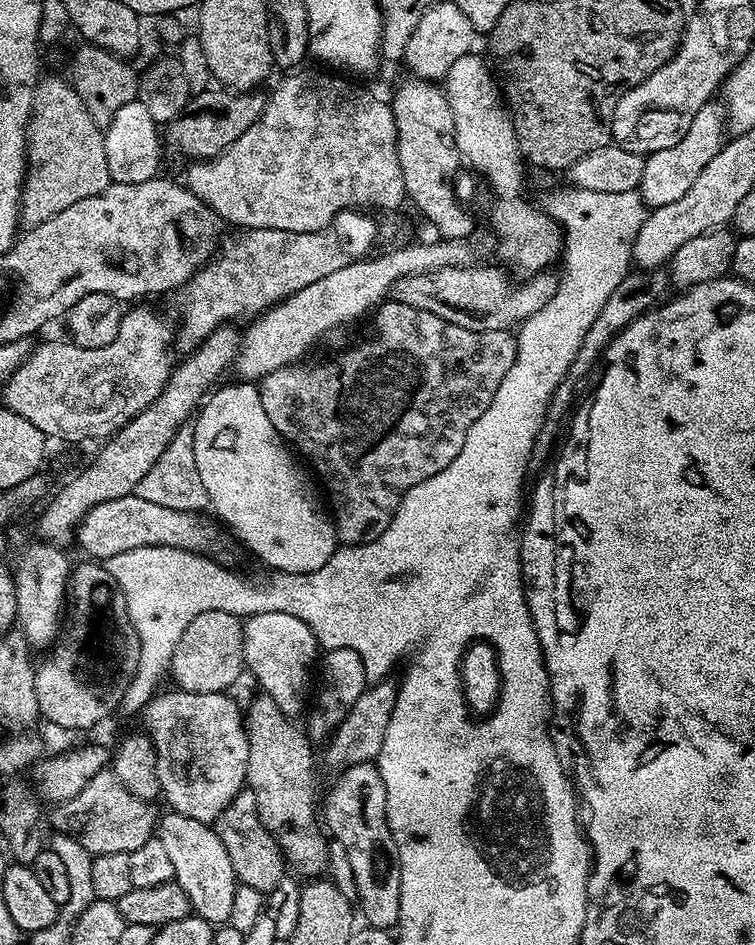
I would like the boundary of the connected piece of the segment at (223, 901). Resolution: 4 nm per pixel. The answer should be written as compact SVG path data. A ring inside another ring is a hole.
M171 810L165 813L158 820L158 838L174 865L175 883L186 890L195 915L213 926L227 925L230 910L234 907L238 881L234 866L230 866L230 858L226 855L226 846L222 846L222 838L218 838L212 824L203 824L198 822L198 818L186 818L186 814Z

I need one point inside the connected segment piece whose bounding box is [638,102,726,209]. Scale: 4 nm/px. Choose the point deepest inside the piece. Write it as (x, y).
(667, 174)

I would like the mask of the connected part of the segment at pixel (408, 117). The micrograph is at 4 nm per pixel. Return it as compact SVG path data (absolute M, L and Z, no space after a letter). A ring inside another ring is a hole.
M407 78L390 96L394 122L398 162L408 168L408 176L436 176L436 172L457 173L462 157L455 142L455 124L445 89L431 80Z

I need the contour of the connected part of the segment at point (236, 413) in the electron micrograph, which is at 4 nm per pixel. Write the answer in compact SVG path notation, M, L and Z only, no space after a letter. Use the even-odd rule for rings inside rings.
M252 382L235 383L226 388L217 387L203 403L201 416L194 424L194 456L201 480L209 492L211 507L216 508L217 514L232 527L233 534L276 574L303 574L318 570L326 566L338 547L333 517L324 513L324 504L320 501L321 489L311 475L308 477L304 473L305 465L274 430L266 410L262 408L259 387Z

